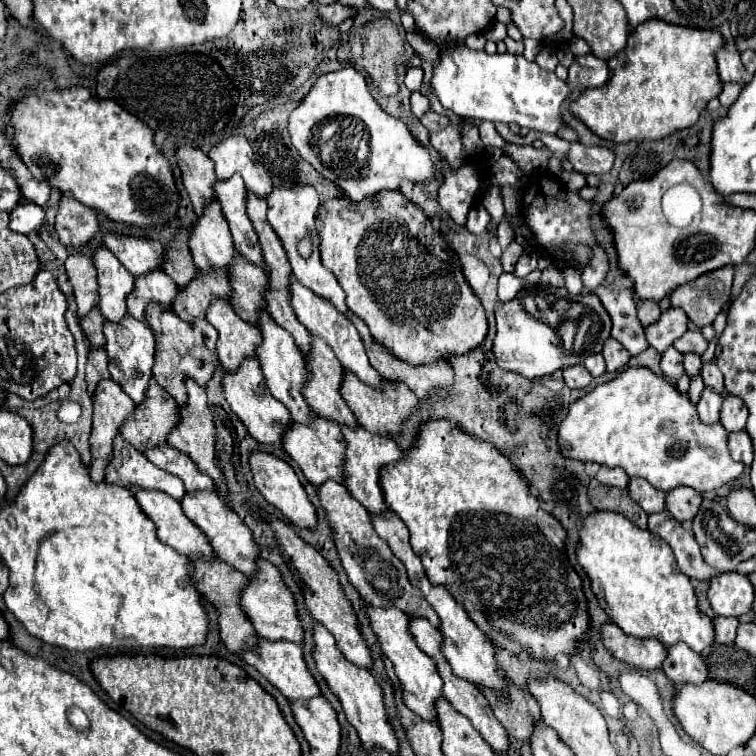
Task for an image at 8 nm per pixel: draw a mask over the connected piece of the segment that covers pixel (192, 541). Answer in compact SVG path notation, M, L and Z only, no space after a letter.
M131 486L129 490L133 492L135 500L139 502L143 514L149 520L153 520L159 540L163 540L165 544L175 548L179 554L185 554L189 558L195 558L199 554L213 556L211 546L207 546L207 538L203 538L203 534L199 534L199 528L193 526L193 522L183 514L183 510L181 510L181 506L179 506L179 502L175 498L171 498L169 494L163 494L161 490L143 490L143 488L137 488L137 486Z

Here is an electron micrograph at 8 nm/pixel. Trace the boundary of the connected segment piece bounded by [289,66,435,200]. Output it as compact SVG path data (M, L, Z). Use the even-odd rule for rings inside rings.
M343 66L341 70L327 72L317 78L307 96L291 112L289 134L299 154L351 200L363 200L371 194L377 194L379 190L397 190L403 180L429 180L435 172L429 152L417 144L417 140L401 120L389 116L381 110L381 106L377 106L375 98L367 88L365 76L353 66Z

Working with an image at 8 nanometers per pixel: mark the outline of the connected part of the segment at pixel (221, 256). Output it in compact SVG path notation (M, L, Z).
M213 200L207 202L203 206L201 216L197 216L189 232L191 232L189 248L191 248L195 266L201 270L211 270L211 268L227 270L237 250L235 250L227 220L219 210L219 202L213 202Z

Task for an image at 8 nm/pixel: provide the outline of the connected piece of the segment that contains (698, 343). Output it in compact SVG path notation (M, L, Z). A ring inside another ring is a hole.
M687 330L673 346L683 354L695 352L695 354L701 356L707 350L707 340L703 338L703 334L699 330Z

